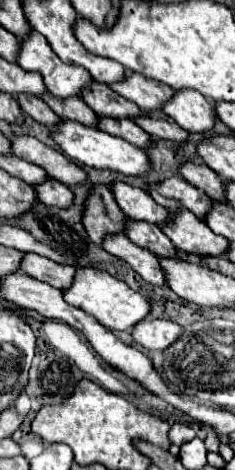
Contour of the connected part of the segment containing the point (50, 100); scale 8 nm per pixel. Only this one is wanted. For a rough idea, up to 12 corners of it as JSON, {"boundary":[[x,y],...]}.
{"boundary":[[41,97],[61,119],[99,127],[99,115],[83,99]]}

